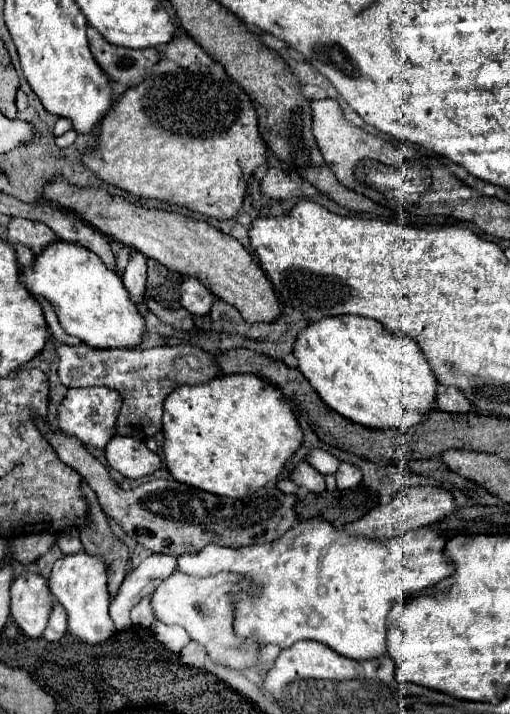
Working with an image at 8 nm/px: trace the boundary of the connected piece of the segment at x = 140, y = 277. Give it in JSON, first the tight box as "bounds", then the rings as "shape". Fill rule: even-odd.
{"bounds":[123,253,147,311],"shape":[[[133,253],[133,257],[129,259],[129,265],[123,273],[123,285],[129,293],[129,299],[143,311],[143,293],[145,293],[145,271],[147,271],[147,265],[145,265],[147,257],[143,253]]]}

